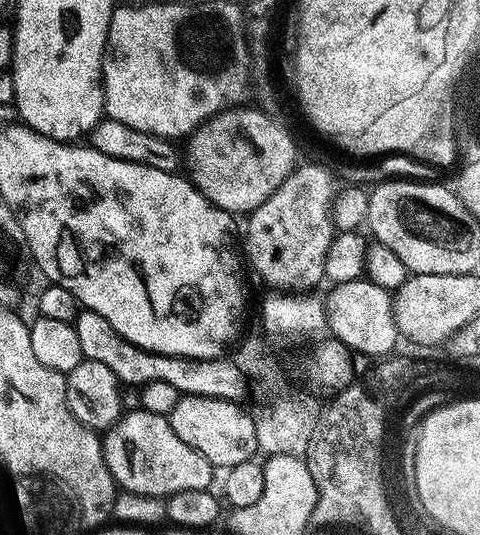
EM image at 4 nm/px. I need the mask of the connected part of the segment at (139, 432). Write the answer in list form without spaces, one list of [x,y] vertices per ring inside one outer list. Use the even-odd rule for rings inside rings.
[[[136,409],[136,411],[127,410],[125,414],[119,418],[118,422],[113,427],[109,428],[105,432],[104,438],[102,439],[102,452],[106,458],[106,464],[111,473],[114,474],[114,481],[118,484],[119,488],[123,492],[132,495],[153,495],[155,497],[169,497],[174,494],[183,493],[184,490],[207,490],[211,486],[209,484],[213,481],[214,475],[216,475],[216,469],[211,463],[200,453],[196,453],[196,449],[192,449],[192,445],[184,445],[184,441],[180,441],[180,437],[176,437],[175,431],[172,429],[169,418],[160,413],[148,412],[143,409]]]

